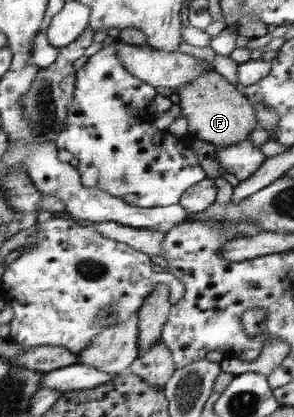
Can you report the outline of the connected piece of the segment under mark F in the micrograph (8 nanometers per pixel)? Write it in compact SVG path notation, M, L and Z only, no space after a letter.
M209 68L204 75L194 78L194 81L182 85L177 94L180 97L178 105L188 120L188 132L191 138L208 142L220 149L248 140L250 132L254 132L259 128L257 117L255 116L256 111L252 104L248 102L246 95L242 94L240 89L233 83L226 81L226 78L214 71L213 68Z

